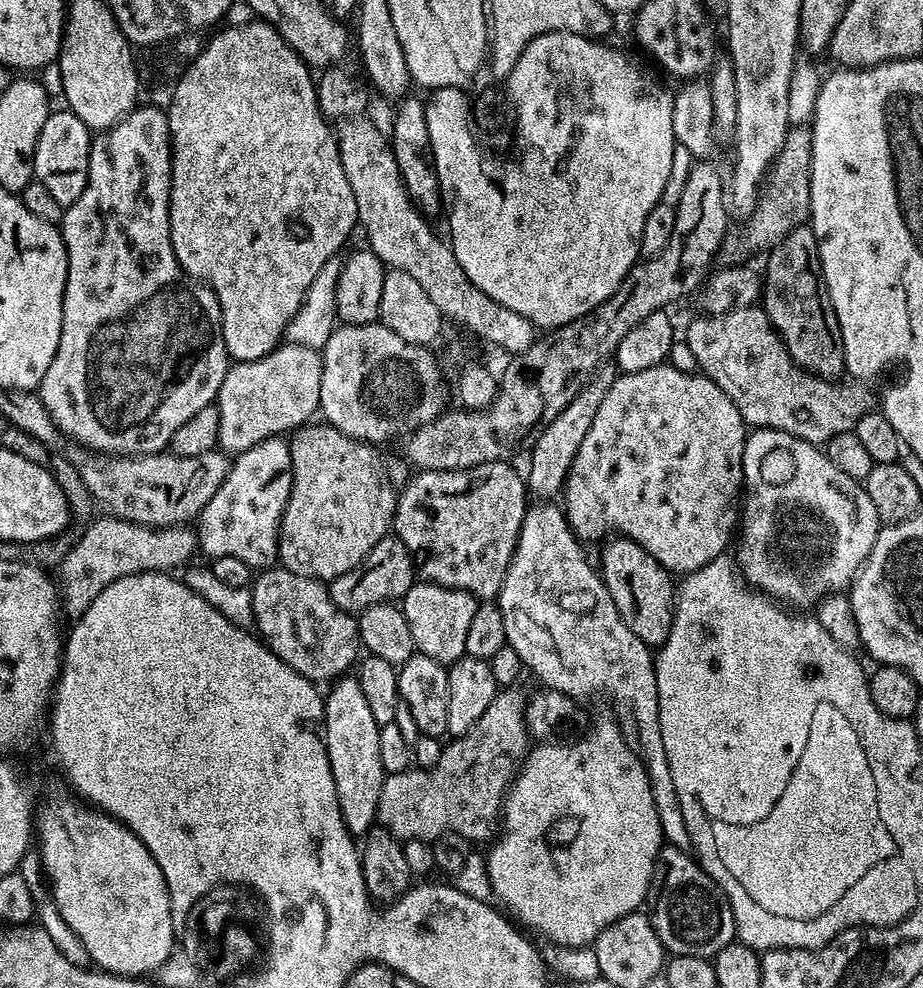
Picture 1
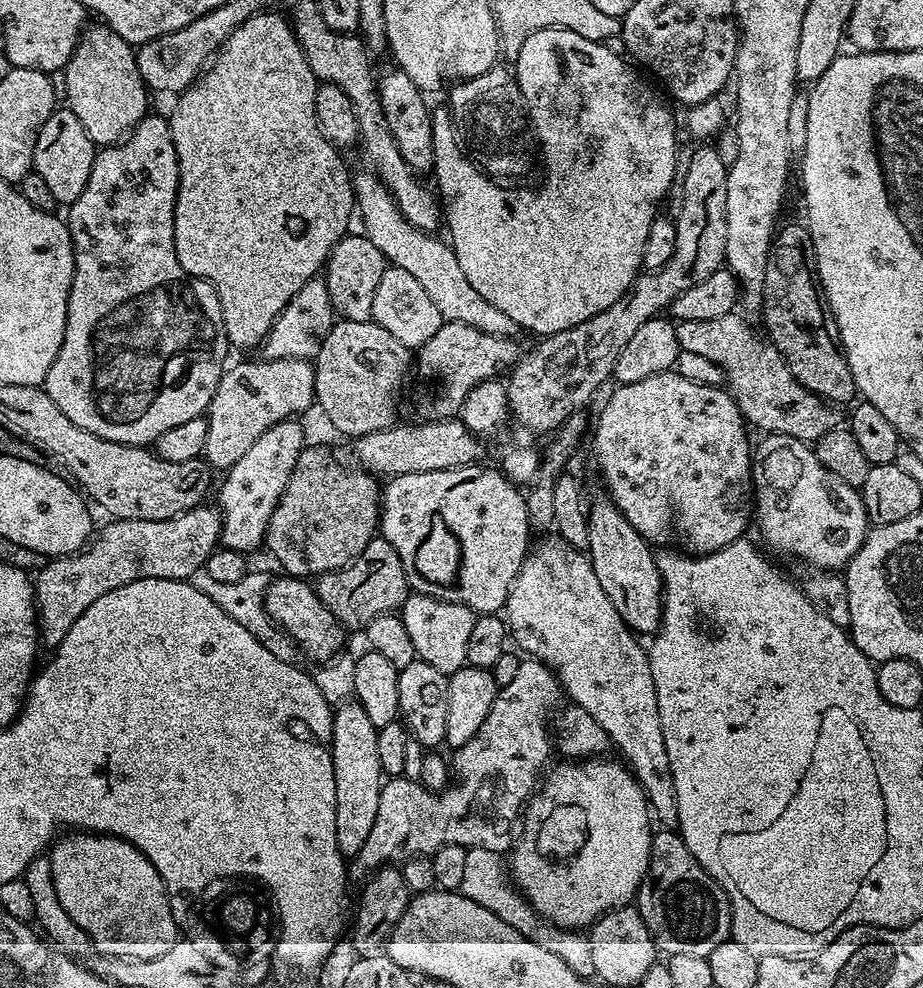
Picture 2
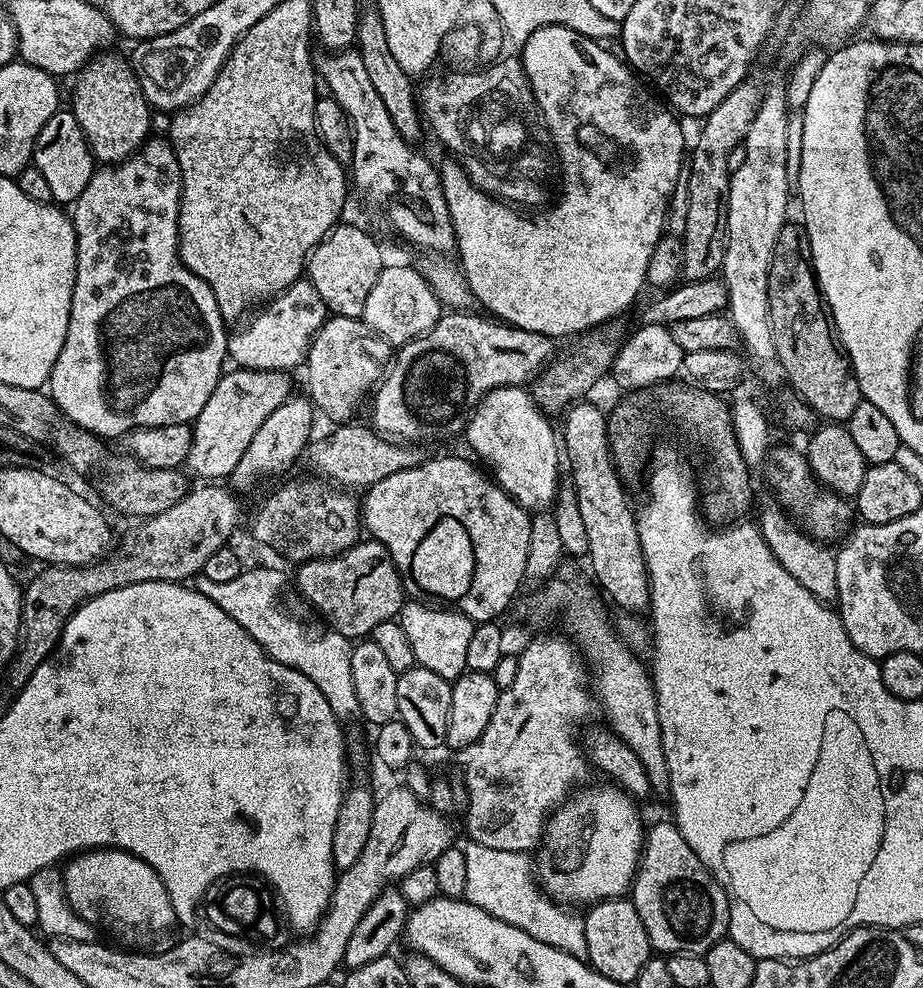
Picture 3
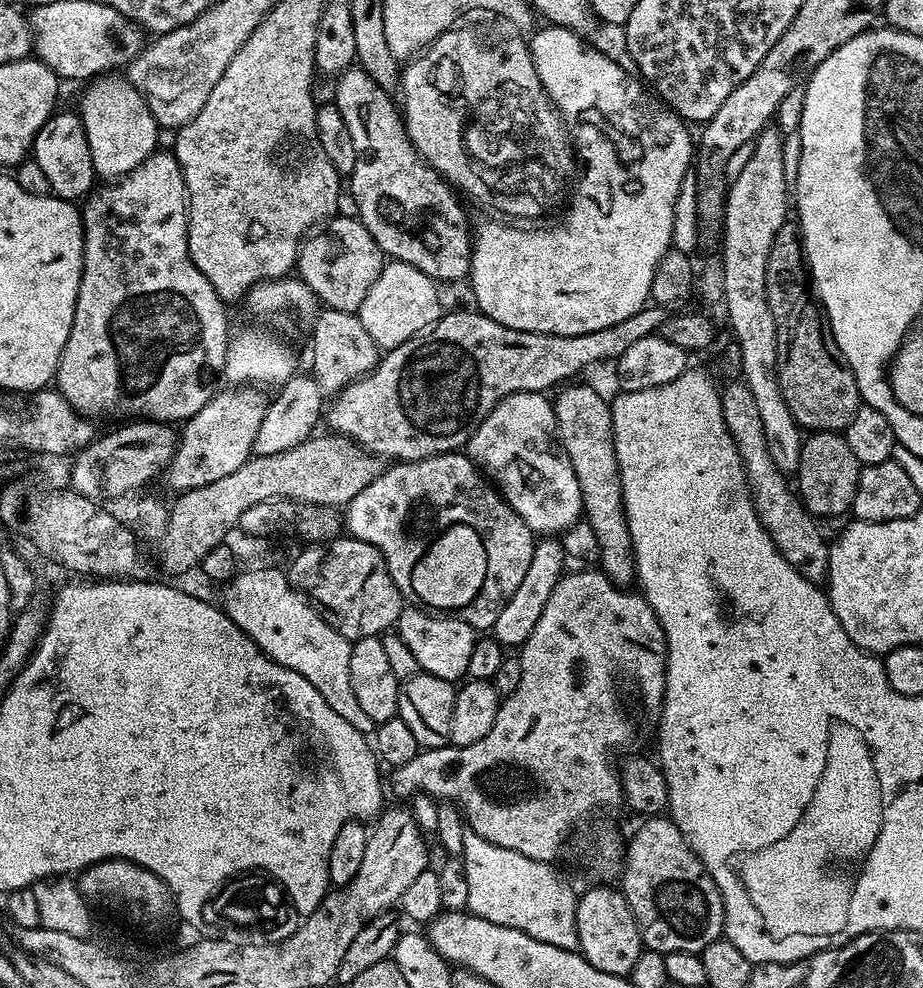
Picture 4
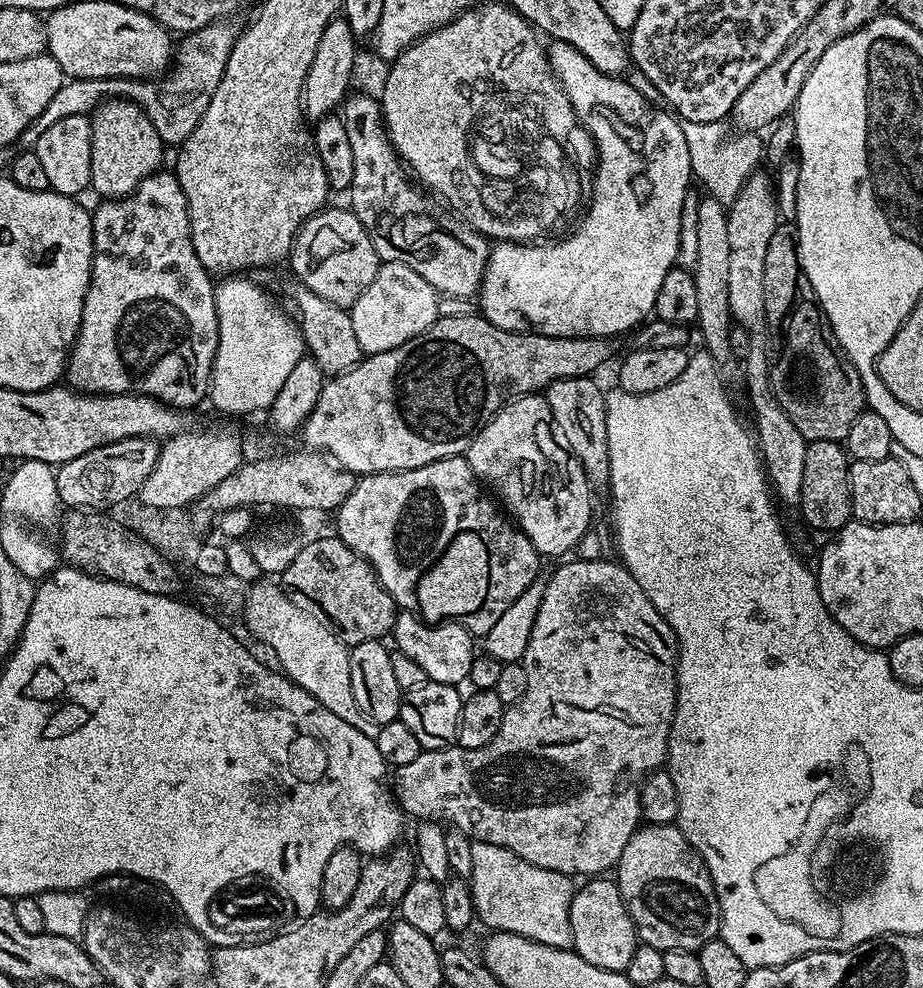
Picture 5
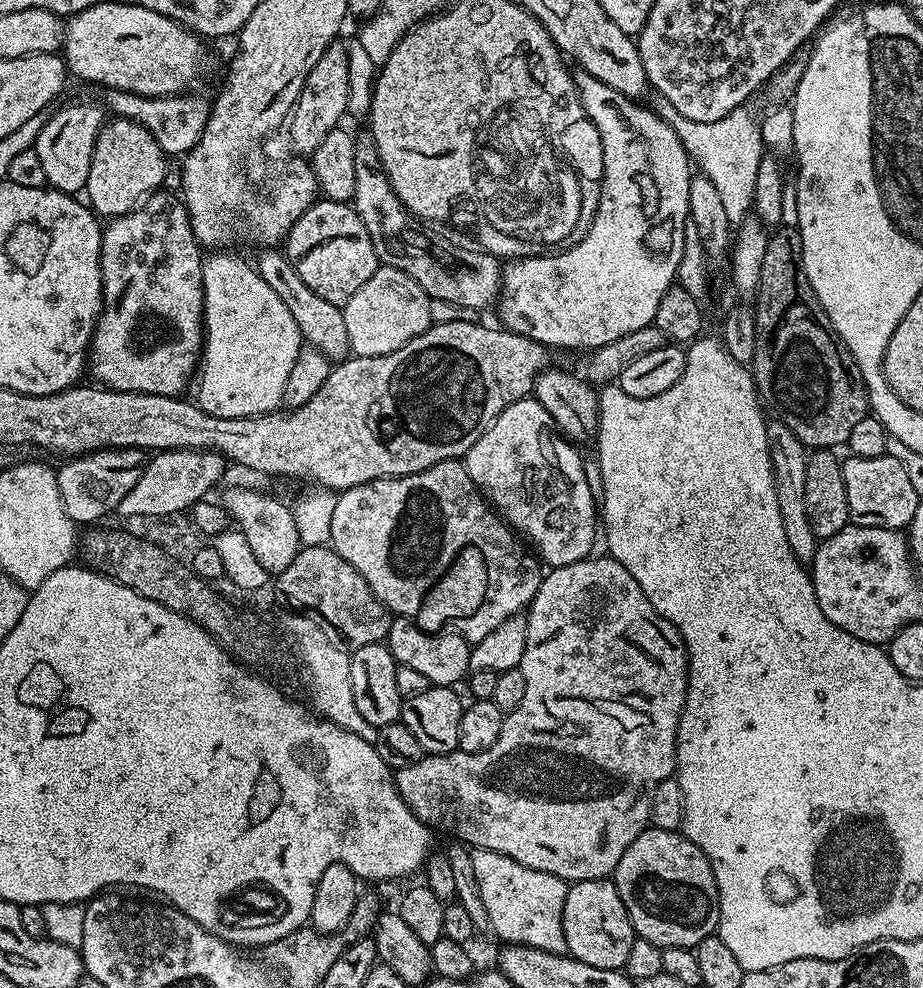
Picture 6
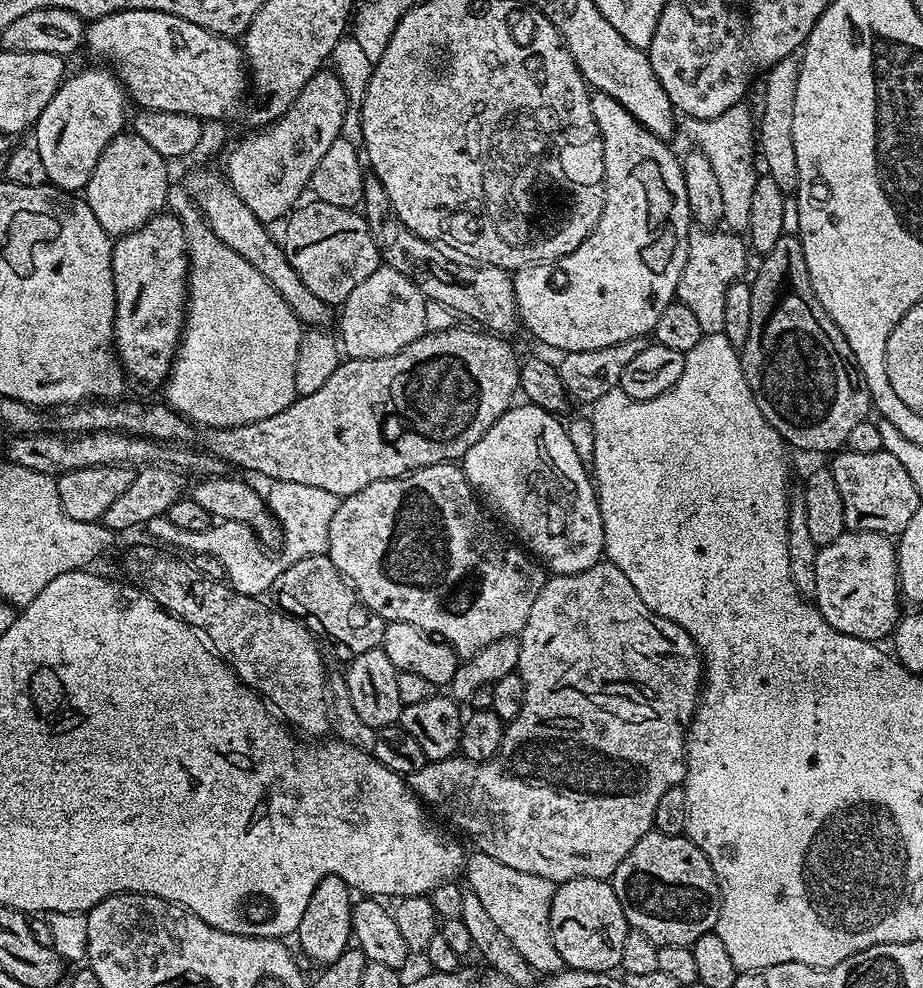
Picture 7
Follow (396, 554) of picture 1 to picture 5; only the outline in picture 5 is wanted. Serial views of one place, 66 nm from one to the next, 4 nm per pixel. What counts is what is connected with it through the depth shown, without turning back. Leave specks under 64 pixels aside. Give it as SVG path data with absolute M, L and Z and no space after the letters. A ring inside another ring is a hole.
M335 534L320 536L317 540L309 539L294 562L283 572L282 584L294 603L303 610L315 610L319 613L328 624L329 630L347 646L361 644L367 640L380 640L384 636L387 637L396 625L398 609L394 598L390 598L390 594L384 589L367 560L350 550L350 546L346 546L346 542L342 542Z

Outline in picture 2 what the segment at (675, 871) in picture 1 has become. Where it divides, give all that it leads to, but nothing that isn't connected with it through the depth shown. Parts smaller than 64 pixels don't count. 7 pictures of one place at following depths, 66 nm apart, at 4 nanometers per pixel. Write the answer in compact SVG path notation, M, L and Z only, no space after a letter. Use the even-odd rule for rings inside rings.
M660 830L653 835L650 862L640 890L636 893L634 907L642 914L657 949L668 956L698 954L708 957L714 946L729 939L732 930L732 905L728 902L723 886L700 865L694 854L690 854L686 842L676 830Z

